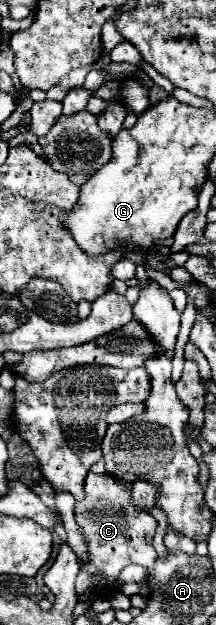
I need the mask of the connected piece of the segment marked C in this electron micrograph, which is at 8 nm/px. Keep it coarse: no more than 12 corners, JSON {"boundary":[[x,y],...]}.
{"boundary":[[110,474],[86,476],[76,504],[90,564],[114,588],[150,566],[156,520]]}

